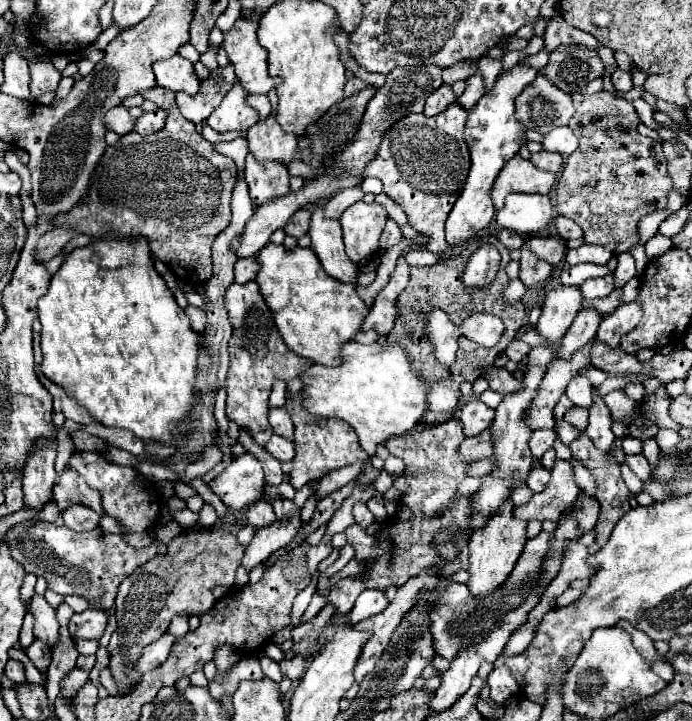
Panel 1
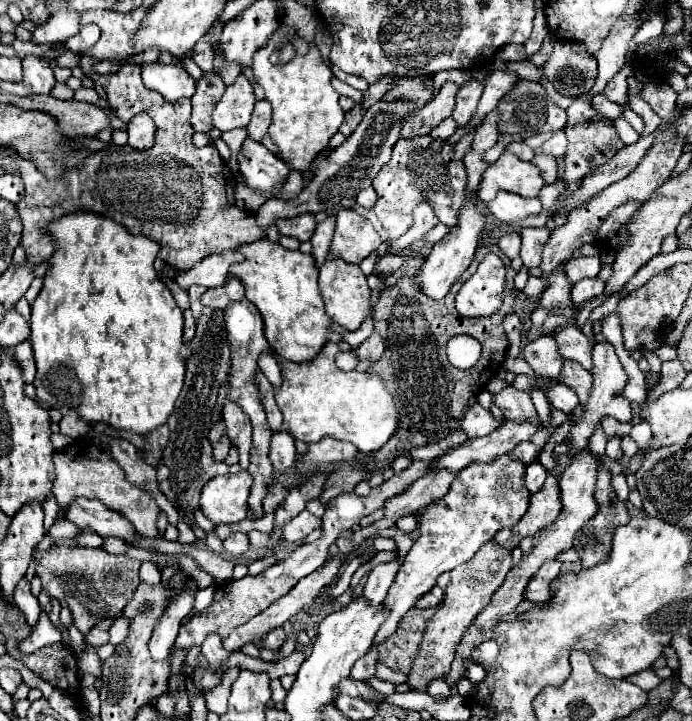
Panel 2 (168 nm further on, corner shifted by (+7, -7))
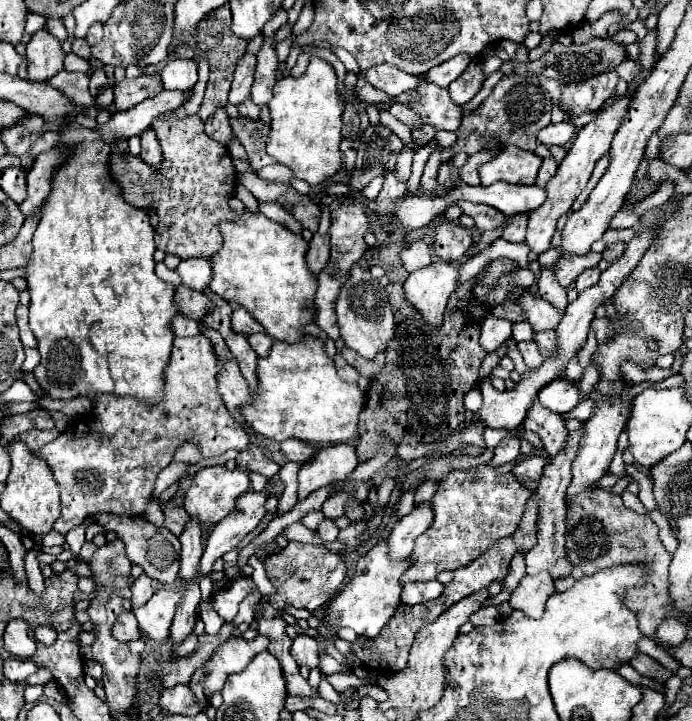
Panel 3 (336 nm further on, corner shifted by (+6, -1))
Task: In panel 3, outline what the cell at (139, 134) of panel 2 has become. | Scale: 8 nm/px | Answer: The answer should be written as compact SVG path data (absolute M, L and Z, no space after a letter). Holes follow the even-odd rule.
M153 127L143 131L139 137L141 137L141 157L149 165L157 167L159 161L161 161L161 147L159 147L159 141L157 141L157 135L155 135Z

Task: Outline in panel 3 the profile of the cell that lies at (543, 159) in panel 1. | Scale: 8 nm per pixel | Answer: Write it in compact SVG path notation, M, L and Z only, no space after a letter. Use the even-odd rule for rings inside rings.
M543 159L541 169L539 169L539 175L537 175L537 185L539 187L545 187L547 181L555 175L555 171L557 171L557 163L553 159Z

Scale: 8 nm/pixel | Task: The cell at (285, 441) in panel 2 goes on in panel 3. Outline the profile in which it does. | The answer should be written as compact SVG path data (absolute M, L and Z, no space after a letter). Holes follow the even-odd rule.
M285 439L281 443L281 453L295 463L305 463L315 455L315 447L311 447L309 443L303 443L299 439Z

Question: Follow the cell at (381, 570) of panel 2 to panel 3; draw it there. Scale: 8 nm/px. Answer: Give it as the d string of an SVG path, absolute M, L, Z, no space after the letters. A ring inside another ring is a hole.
M423 503L415 507L407 517L395 523L387 537L391 559L407 559L413 551L415 539L431 525L431 505Z

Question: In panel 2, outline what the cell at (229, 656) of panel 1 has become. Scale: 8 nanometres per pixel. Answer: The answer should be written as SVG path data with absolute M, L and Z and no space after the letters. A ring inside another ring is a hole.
M210 633L208 637L206 637L206 641L202 643L202 653L206 655L206 659L212 663L212 671L220 671L220 667L218 667L218 663L220 661L226 661L228 659L228 651L224 651L222 649L222 639L216 635L216 633Z

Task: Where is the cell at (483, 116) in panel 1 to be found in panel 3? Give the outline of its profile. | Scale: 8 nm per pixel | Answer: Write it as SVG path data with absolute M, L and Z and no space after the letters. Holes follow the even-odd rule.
M433 261L427 267L415 269L405 281L405 297L419 307L423 317L437 325L443 319L443 309L449 295L455 291L459 279L459 265L447 261Z

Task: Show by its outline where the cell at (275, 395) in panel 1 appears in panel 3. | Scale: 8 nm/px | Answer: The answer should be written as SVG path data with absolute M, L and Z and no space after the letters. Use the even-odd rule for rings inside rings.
M267 333L249 335L249 337L247 337L247 341L249 341L249 345L253 347L253 351L255 351L259 357L267 355L267 351L269 351L269 349L271 349L271 345L273 345L273 339L271 339Z

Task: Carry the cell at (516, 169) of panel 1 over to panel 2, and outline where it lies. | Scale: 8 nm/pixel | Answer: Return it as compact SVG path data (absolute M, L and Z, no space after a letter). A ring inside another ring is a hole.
M502 153L500 159L482 173L478 199L490 203L498 191L518 193L522 197L538 197L544 181L534 163L524 163L512 153Z

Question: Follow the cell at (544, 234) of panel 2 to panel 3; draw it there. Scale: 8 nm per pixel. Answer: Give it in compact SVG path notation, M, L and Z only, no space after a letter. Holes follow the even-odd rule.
M649 31L649 33L645 35L645 39L641 41L641 57L639 57L639 63L643 65L641 77L639 77L635 83L629 85L627 97L617 97L617 101L615 101L611 107L603 109L589 125L585 125L585 127L577 133L577 137L575 137L575 141L573 141L569 153L565 155L565 159L563 159L561 165L559 165L559 171L555 173L555 177L553 177L553 179L547 183L547 187L545 187L545 189L547 189L547 199L545 199L545 203L543 203L539 209L535 209L535 211L529 213L527 245L529 245L531 251L543 253L543 251L547 251L547 249L551 247L551 237L553 237L553 233L555 233L557 219L571 209L571 205L573 205L573 201L577 199L577 195L585 189L585 185L587 185L587 181L589 181L589 177L591 177L591 171L593 171L597 159L601 159L605 153L609 153L611 139L613 139L617 127L621 125L621 121L623 121L623 117L625 117L625 113L627 113L631 95L633 95L635 87L641 83L641 79L643 79L643 77L651 71L651 67L655 65L655 55L657 55L657 53L655 53L655 31Z

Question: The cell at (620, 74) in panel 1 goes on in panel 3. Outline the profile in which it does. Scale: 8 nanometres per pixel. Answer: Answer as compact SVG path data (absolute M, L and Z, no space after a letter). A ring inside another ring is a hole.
M617 71L595 75L583 83L563 87L563 105L571 115L581 115L587 111L597 111L605 99L615 95L615 85L619 81Z

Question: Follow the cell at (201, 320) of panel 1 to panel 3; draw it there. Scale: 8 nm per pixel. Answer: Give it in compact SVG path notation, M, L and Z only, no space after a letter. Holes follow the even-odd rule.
M177 315L173 321L171 321L171 329L177 337L193 337L197 333L201 333L201 327L195 319L187 319L185 315Z

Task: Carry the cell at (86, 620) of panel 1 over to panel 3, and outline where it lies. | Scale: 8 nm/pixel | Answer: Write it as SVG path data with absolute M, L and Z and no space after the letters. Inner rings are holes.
M123 611L123 615L119 615L119 619L115 621L115 625L111 627L111 635L123 643L133 641L133 639L141 639L141 633L137 631L137 621L133 611Z

